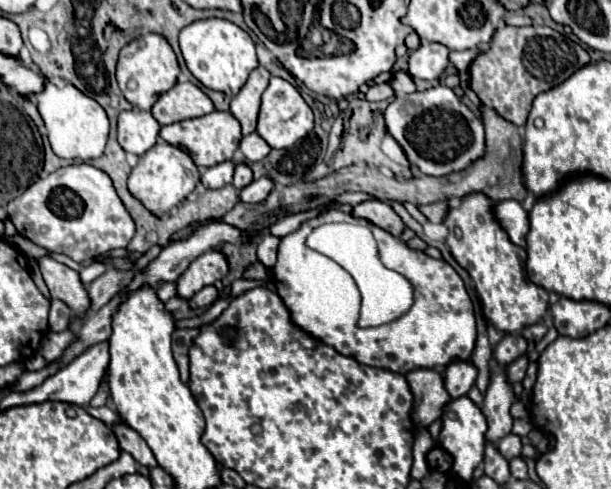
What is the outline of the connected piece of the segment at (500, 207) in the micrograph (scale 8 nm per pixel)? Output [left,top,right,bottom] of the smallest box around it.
[492,199,528,247]

